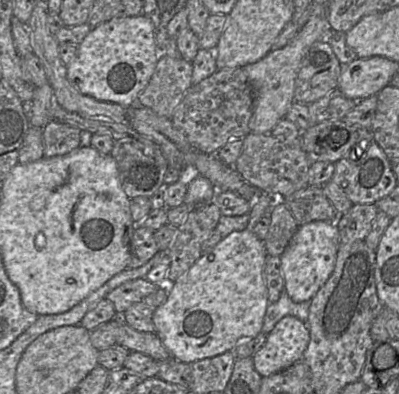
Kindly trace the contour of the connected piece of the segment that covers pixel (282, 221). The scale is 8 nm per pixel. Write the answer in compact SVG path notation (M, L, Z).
M286 203L272 208L271 221L264 240L266 252L281 256L298 228L298 224Z

